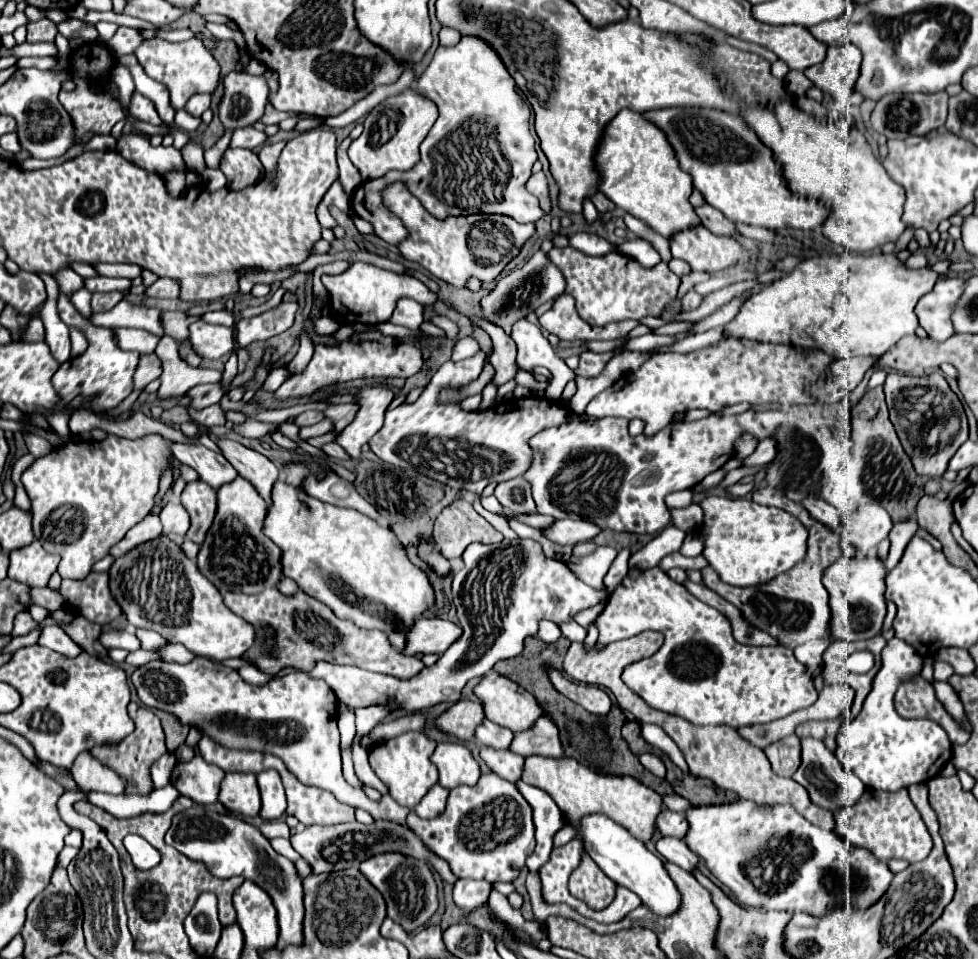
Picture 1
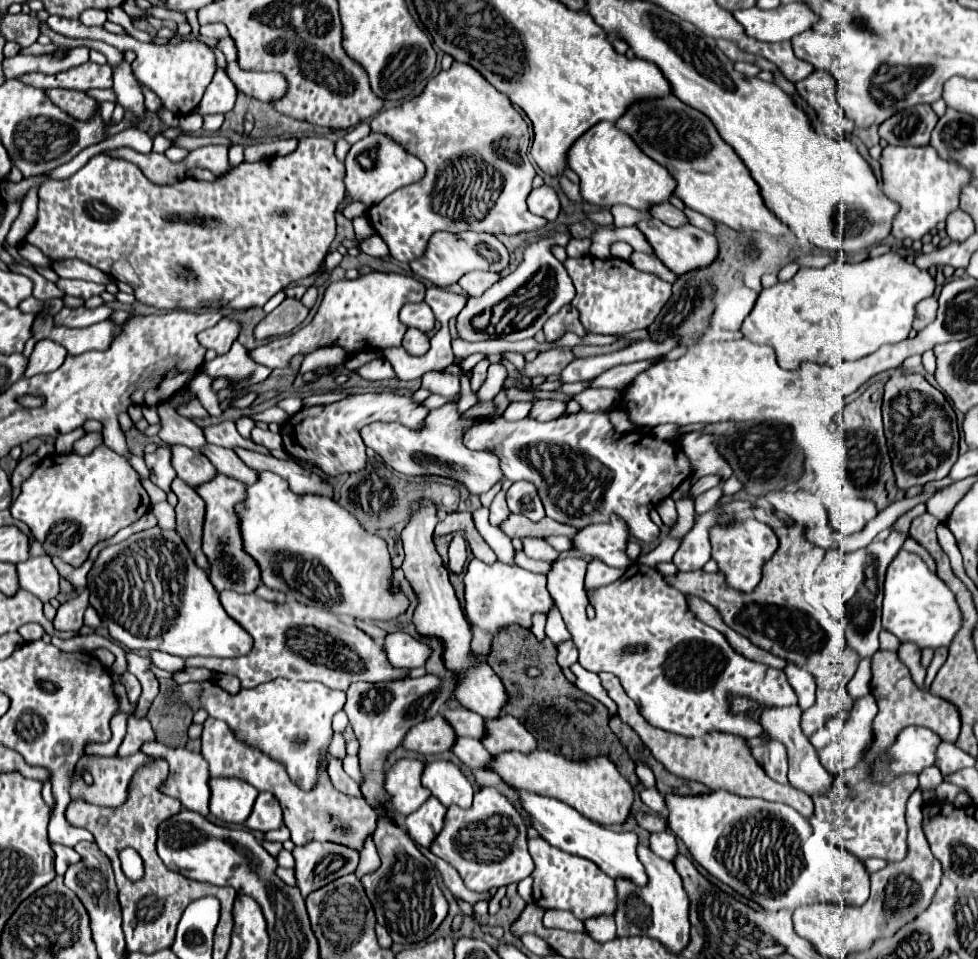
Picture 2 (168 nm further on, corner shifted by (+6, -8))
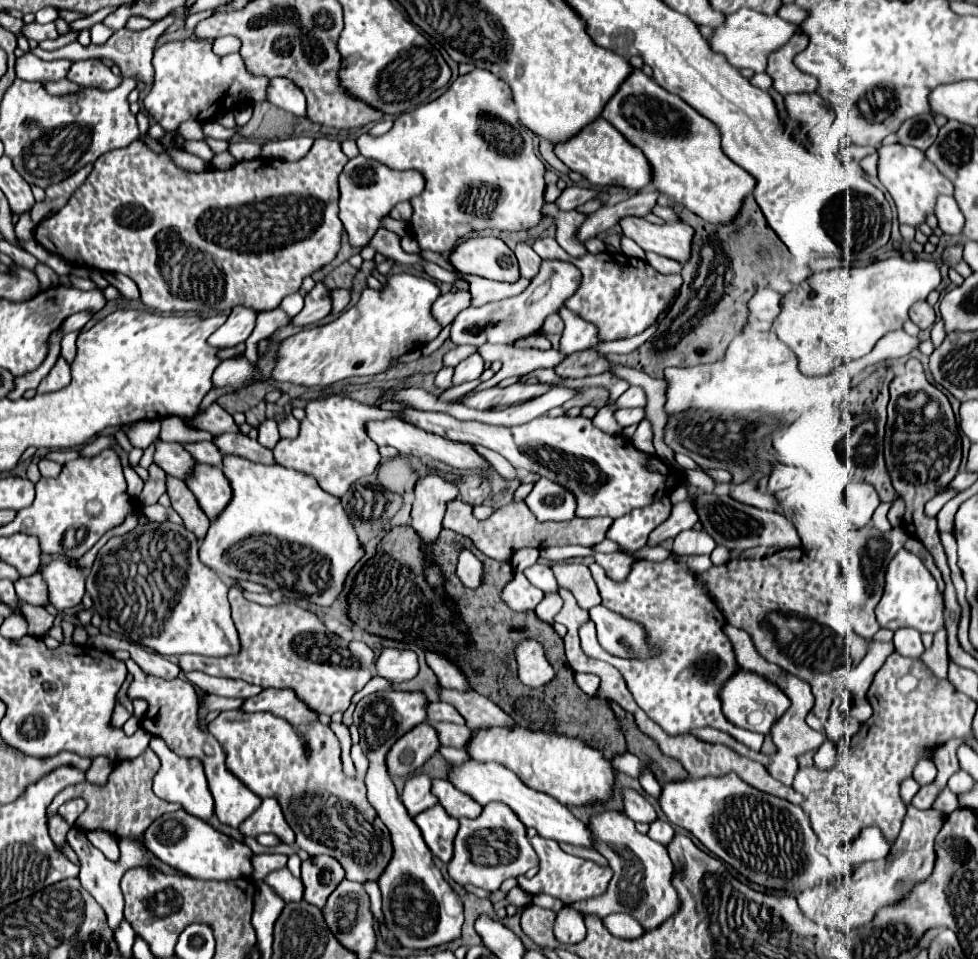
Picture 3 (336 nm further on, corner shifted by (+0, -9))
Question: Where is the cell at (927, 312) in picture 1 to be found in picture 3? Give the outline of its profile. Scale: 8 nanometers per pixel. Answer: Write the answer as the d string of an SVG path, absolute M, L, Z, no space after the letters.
M918 301L912 309L910 309L910 319L920 327L920 329L928 329L936 323L936 313L934 309L926 303L926 301Z

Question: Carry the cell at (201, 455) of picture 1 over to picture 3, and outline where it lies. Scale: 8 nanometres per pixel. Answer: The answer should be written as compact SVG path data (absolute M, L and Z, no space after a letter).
M158 441L156 445L156 453L154 453L154 461L172 477L178 477L182 481L186 481L192 471L196 461L192 459L192 455L184 449L184 445L180 443L164 443Z

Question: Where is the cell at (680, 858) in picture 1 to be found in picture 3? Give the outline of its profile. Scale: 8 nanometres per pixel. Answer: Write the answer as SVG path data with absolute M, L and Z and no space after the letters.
M656 819L652 825L650 825L650 831L648 831L648 837L662 843L662 845L670 845L670 841L674 839L674 829L670 827L670 823L662 821L662 819Z

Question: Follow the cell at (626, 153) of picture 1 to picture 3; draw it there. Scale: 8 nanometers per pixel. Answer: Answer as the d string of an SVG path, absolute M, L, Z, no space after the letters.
M602 117L584 127L580 135L556 145L554 153L570 167L570 171L584 175L596 187L616 185L630 191L642 191L652 183L652 167L642 151L638 147L632 147L632 143L628 143L626 137L622 137L622 133Z

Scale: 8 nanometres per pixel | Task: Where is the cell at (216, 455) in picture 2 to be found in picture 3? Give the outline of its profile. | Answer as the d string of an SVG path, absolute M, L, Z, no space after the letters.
M200 441L200 443L186 443L184 447L186 447L186 451L188 451L198 463L222 467L224 455L220 453L220 449L218 449L214 443L210 443L210 441Z

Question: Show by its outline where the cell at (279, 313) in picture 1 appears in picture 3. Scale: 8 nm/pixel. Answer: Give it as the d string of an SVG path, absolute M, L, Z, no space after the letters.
M316 283L316 287L308 293L306 303L298 315L290 319L290 325L312 325L324 319L330 313L330 291L324 287L324 283Z

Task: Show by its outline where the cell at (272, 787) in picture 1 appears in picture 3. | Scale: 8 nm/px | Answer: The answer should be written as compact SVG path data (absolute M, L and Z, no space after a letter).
M264 799L262 805L240 825L242 835L256 837L260 833L274 833L282 839L282 843L294 843L294 831L288 827L282 809L276 799Z

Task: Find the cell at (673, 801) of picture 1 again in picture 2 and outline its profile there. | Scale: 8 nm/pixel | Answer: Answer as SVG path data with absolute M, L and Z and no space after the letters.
M644 788L644 790L640 790L640 798L644 800L644 804L646 804L652 812L658 812L658 814L664 814L664 812L666 812L664 796L662 796L656 788Z

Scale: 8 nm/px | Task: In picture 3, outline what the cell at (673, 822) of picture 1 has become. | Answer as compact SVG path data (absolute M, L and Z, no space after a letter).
M624 789L624 811L636 823L654 823L658 819L654 807L632 789Z

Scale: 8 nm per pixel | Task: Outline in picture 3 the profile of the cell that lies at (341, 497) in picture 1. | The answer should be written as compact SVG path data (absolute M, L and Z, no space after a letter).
M224 433L214 439L214 445L224 453L224 455L238 455L256 463L264 465L276 465L272 449L260 445L258 441L250 439L248 435L236 435L236 433Z

